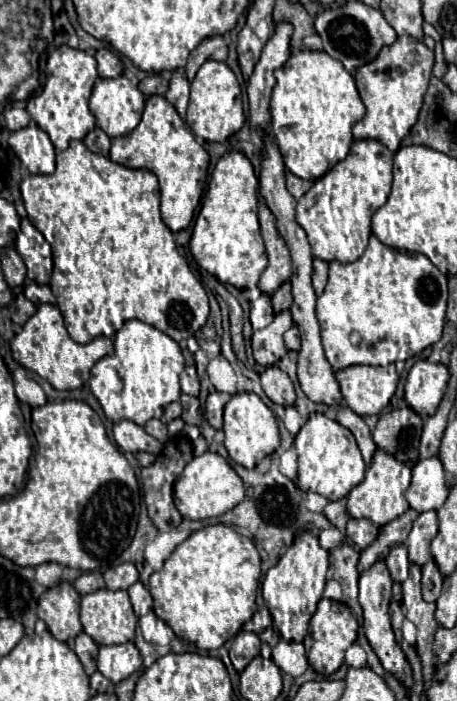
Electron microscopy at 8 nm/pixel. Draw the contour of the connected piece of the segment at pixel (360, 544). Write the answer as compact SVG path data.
M350 519L346 527L346 537L358 551L362 551L378 537L378 527L374 527L370 519Z

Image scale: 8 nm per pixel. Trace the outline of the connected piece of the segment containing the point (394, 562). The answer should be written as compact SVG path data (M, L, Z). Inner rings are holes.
M404 545L394 547L390 551L390 555L386 557L386 565L388 565L392 581L394 583L404 583L406 577L408 577L408 567L410 567L410 561L408 561L408 555L406 555L406 547Z

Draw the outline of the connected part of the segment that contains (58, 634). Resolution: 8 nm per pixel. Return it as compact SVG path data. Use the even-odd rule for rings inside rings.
M60 583L38 599L38 617L58 641L74 639L82 633L80 595L70 583Z

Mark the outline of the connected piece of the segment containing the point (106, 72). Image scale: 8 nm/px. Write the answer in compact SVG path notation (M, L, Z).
M98 49L96 51L96 61L98 61L98 75L102 79L120 77L122 71L124 71L120 57L110 49Z

